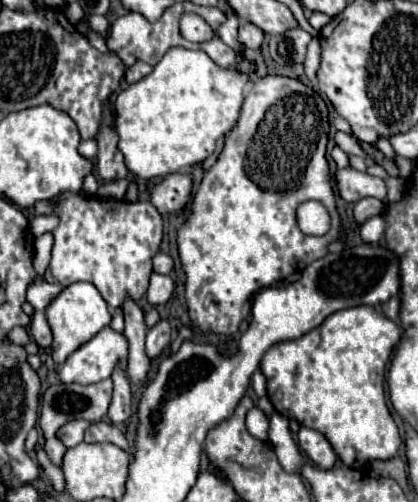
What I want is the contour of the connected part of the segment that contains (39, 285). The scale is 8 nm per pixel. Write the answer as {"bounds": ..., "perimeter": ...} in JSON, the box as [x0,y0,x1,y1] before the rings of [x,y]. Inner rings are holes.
{"bounds":[27,278,63,310],"perimeter":[[[35,278],[35,282],[29,286],[27,290],[27,302],[35,308],[35,310],[47,310],[47,306],[53,302],[53,298],[63,290],[63,286],[59,284],[51,284],[47,280]]]}

